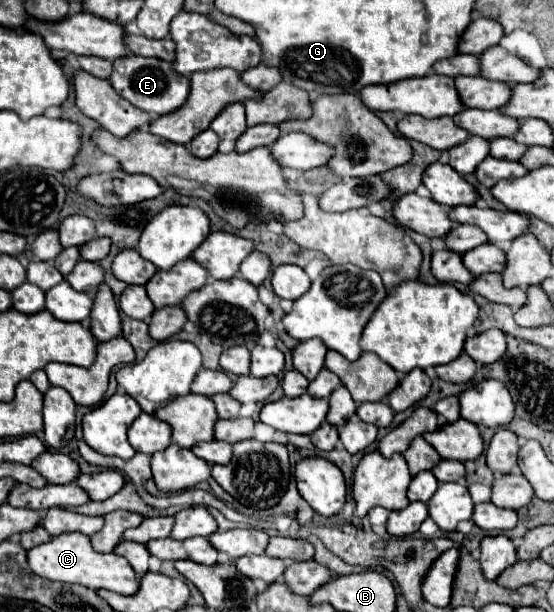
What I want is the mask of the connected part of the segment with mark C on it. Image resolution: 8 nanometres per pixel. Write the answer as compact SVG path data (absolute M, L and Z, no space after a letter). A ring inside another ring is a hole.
M62 533L58 537L52 537L50 543L30 549L28 563L30 563L30 569L44 579L60 581L60 583L78 583L94 591L110 589L120 595L136 595L140 585L138 575L134 573L132 565L124 557L118 557L116 553L94 551L90 545L90 537L82 533Z

